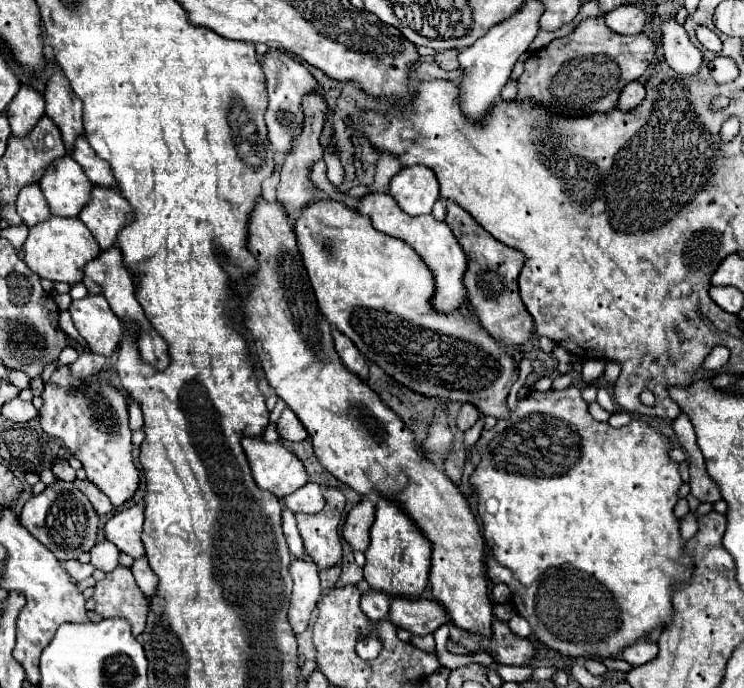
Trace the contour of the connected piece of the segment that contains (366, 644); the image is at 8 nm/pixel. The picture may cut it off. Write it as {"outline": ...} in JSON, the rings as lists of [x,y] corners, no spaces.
{"outline":[[[367,633],[367,635],[359,635],[357,639],[357,655],[361,659],[375,659],[381,653],[381,639],[375,633]]]}

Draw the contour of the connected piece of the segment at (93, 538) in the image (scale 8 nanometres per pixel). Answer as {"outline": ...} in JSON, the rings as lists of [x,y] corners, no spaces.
{"outline":[[[55,481],[53,485],[45,487],[43,493],[33,495],[25,503],[19,519],[21,519],[21,525],[49,551],[53,551],[59,561],[79,559],[81,553],[91,551],[91,547],[97,543],[99,515],[93,511],[93,505],[89,503],[89,499],[81,491],[77,491],[73,483]]]}

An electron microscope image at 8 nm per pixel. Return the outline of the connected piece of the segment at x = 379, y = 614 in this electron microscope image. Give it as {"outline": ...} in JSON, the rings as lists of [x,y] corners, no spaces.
{"outline":[[[365,591],[361,597],[361,611],[369,617],[369,621],[379,623],[383,619],[387,619],[389,613],[389,605],[391,605],[391,597],[381,593],[381,591]]]}

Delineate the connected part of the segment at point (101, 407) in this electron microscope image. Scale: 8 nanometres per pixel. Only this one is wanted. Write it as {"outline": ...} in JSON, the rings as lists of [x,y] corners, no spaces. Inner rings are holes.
{"outline":[[[61,367],[57,369],[51,379],[45,383],[45,391],[43,391],[43,407],[39,411],[39,421],[45,433],[49,433],[51,437],[57,437],[63,441],[65,447],[69,447],[69,451],[83,463],[83,469],[87,473],[87,479],[99,487],[115,507],[121,507],[125,501],[129,501],[135,491],[139,489],[139,469],[133,463],[131,457],[131,429],[129,429],[129,415],[127,415],[127,401],[125,397],[111,385],[107,385],[105,381],[93,383],[93,387],[89,383],[85,383],[83,379],[73,381],[69,375],[69,367]],[[71,385],[77,385],[77,393],[75,397],[69,393]]]}

